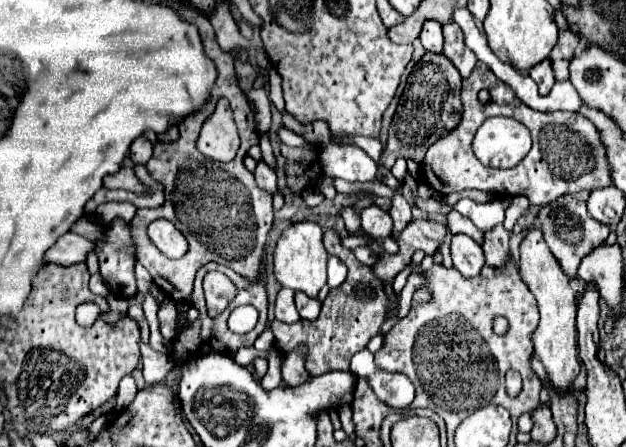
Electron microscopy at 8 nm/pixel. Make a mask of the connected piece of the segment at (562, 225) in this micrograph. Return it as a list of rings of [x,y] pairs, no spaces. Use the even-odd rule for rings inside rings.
[[[560,196],[554,202],[546,204],[540,210],[540,224],[542,224],[542,232],[544,232],[544,240],[546,240],[548,248],[552,250],[554,258],[560,262],[566,276],[572,280],[578,280],[578,284],[580,284],[578,294],[582,294],[586,290],[586,282],[578,278],[576,270],[586,254],[590,254],[594,248],[598,248],[606,242],[610,230],[590,216],[584,200],[578,200],[574,196]]]

